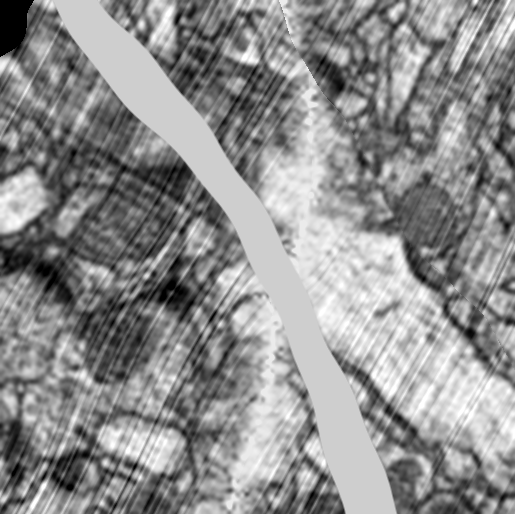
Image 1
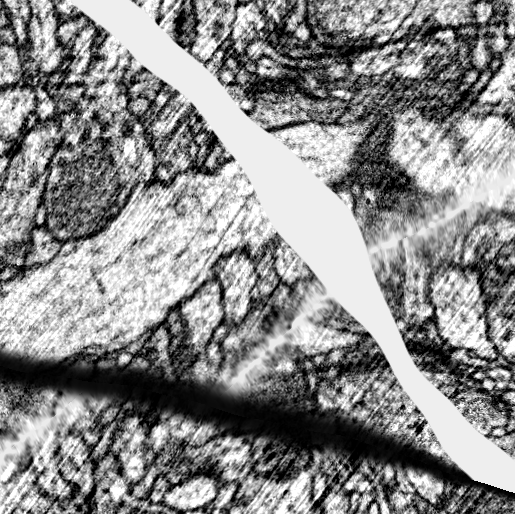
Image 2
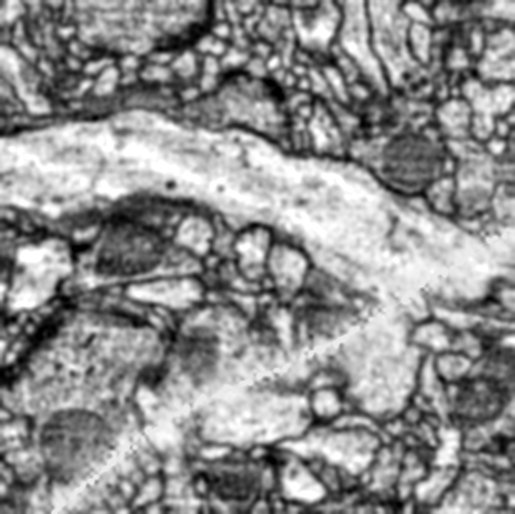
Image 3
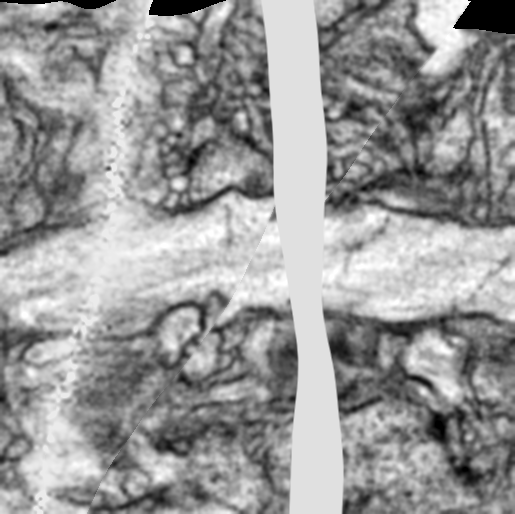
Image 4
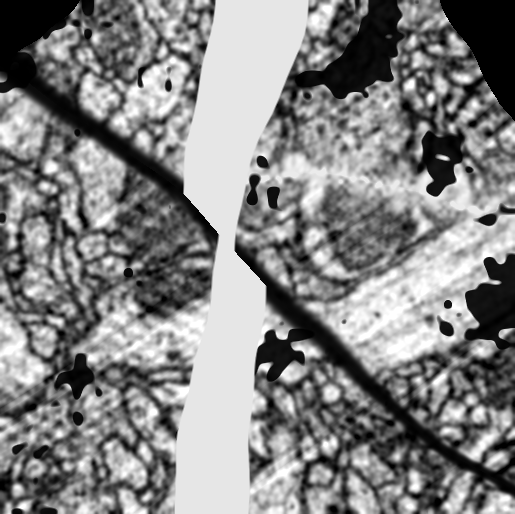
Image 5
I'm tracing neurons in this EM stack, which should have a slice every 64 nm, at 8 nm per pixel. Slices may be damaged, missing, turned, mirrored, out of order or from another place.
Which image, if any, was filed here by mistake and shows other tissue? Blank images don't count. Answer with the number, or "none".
none

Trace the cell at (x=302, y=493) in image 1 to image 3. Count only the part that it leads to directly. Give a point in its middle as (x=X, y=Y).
(x=453, y=367)

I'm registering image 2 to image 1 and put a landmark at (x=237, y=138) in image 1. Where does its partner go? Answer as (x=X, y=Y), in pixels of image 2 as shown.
(x=372, y=138)

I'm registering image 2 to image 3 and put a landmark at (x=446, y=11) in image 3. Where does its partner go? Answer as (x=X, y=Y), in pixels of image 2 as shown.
(x=54, y=19)

